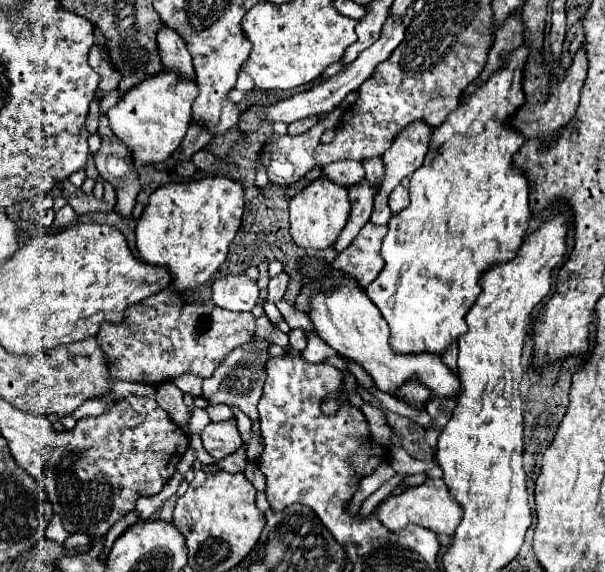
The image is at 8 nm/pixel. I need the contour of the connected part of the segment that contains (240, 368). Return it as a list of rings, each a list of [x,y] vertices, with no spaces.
[[[247,342],[239,348],[235,348],[225,360],[223,366],[215,370],[215,374],[207,380],[203,380],[203,398],[209,400],[209,404],[227,404],[227,406],[239,406],[251,420],[257,420],[257,402],[261,398],[261,388],[265,384],[265,362],[267,362],[267,342]]]

